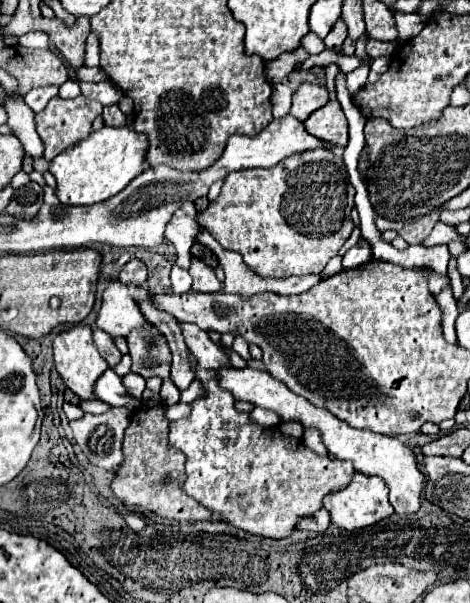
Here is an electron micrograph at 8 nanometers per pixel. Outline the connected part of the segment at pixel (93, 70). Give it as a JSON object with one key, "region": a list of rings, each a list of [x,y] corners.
{"region":[[[81,67],[75,71],[79,81],[86,82],[100,82],[100,81],[109,81],[107,73],[101,69],[101,67]]]}

